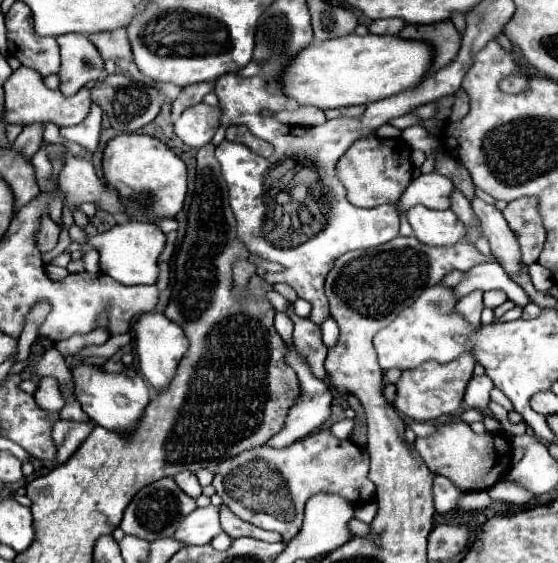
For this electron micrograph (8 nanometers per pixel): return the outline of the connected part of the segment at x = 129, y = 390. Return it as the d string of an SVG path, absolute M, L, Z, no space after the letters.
M73 365L71 375L75 381L75 397L79 399L83 411L93 419L97 425L109 431L131 433L139 423L147 403L149 403L149 389L141 375L127 377L125 373L107 373L99 365Z

